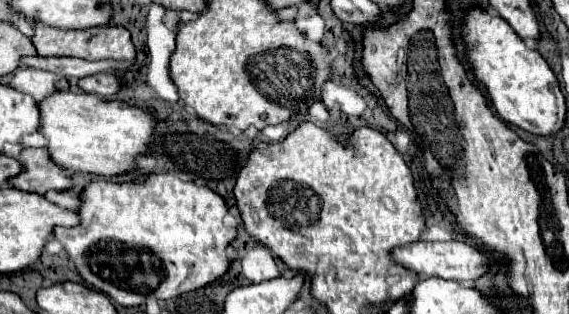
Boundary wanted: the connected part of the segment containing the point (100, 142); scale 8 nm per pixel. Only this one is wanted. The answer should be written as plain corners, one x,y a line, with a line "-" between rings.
57,91
37,101
41,113
39,133
47,141
47,153
53,163
69,169
95,173
103,177
133,171
135,157
145,155
151,145
153,117
123,101
107,101
89,93

